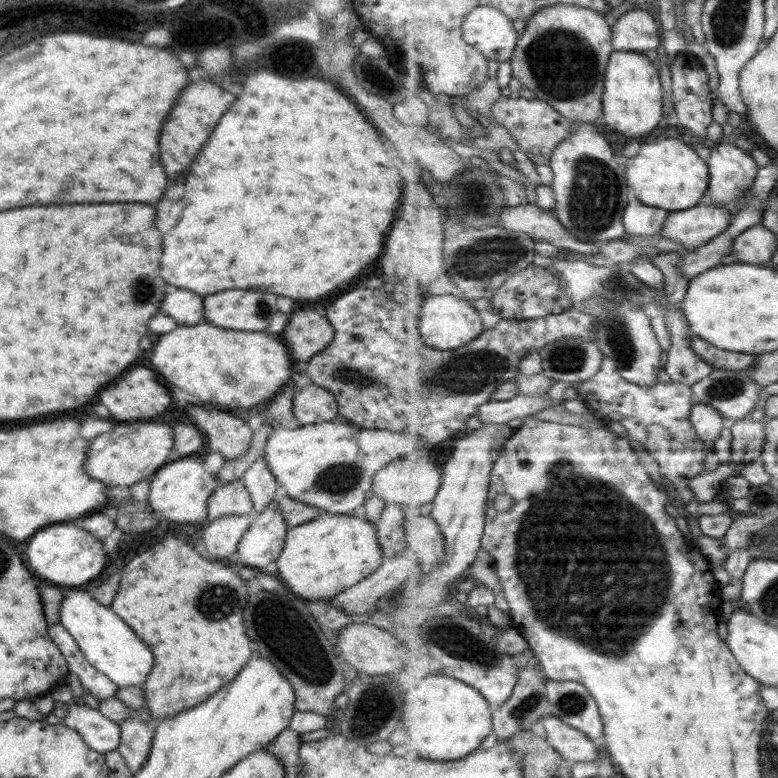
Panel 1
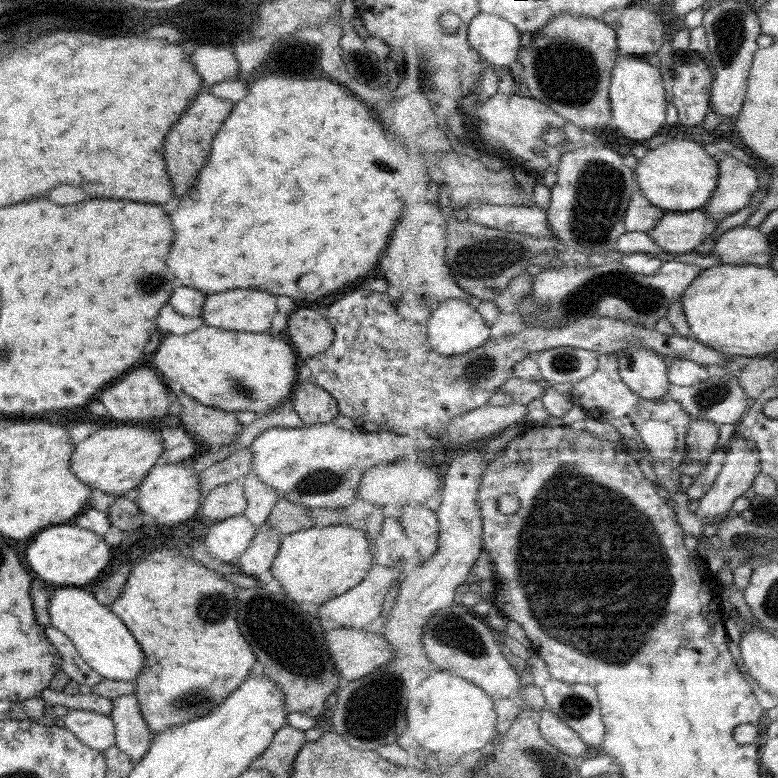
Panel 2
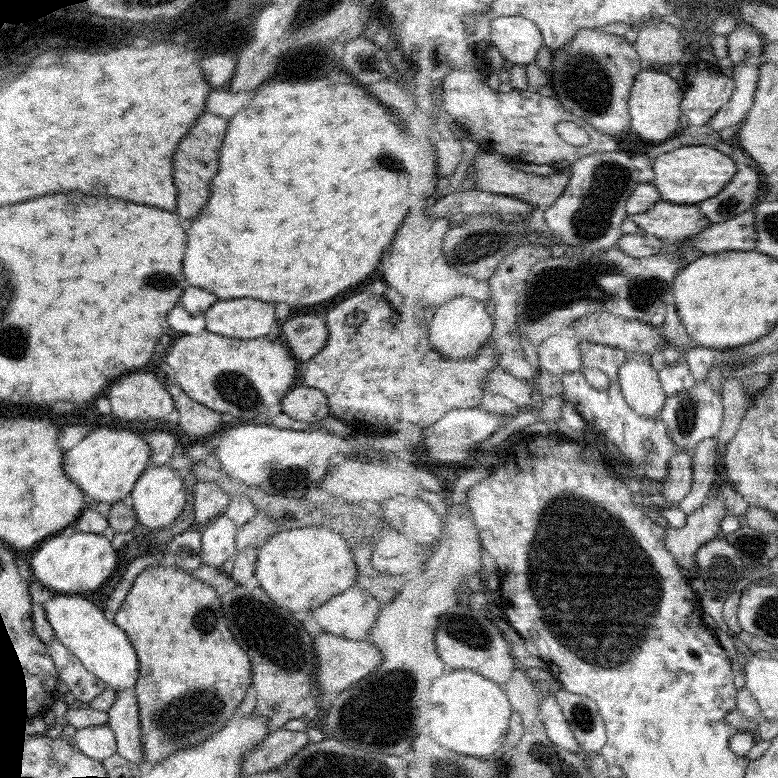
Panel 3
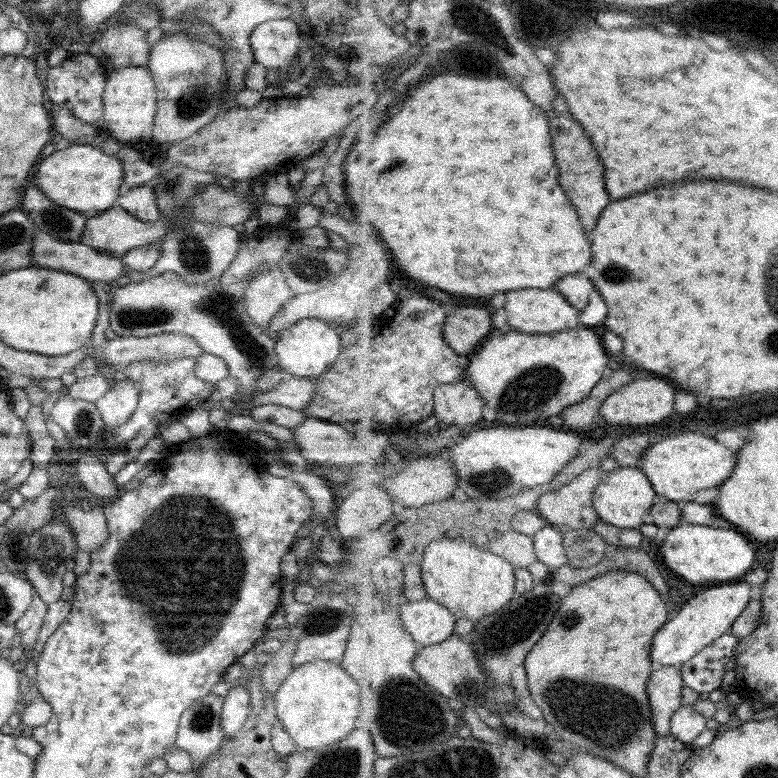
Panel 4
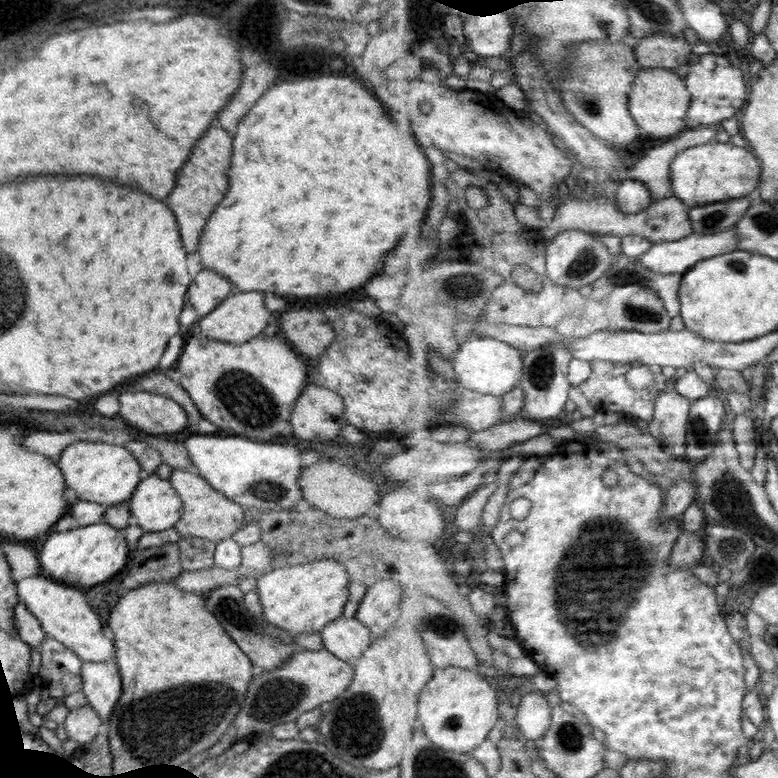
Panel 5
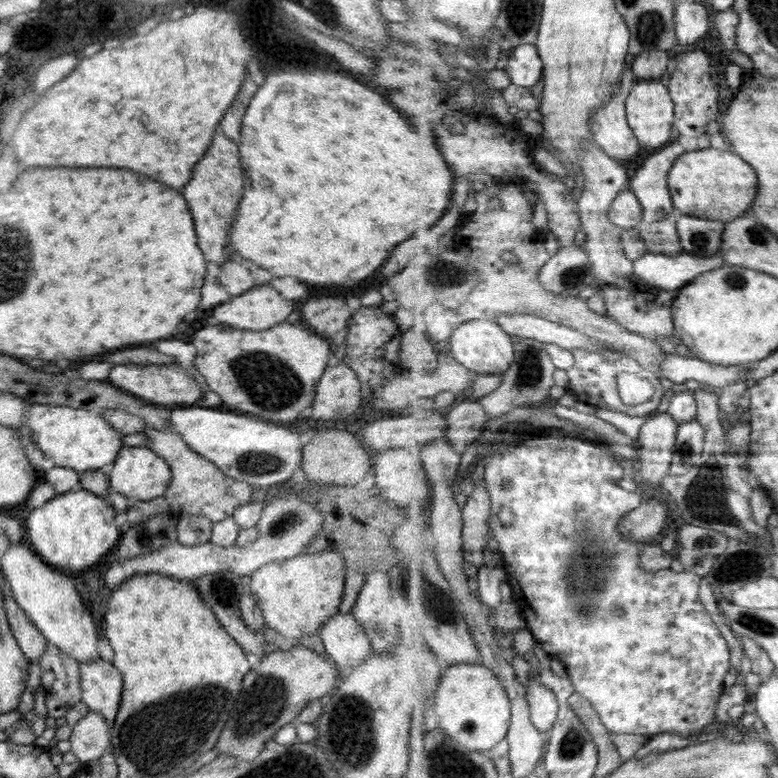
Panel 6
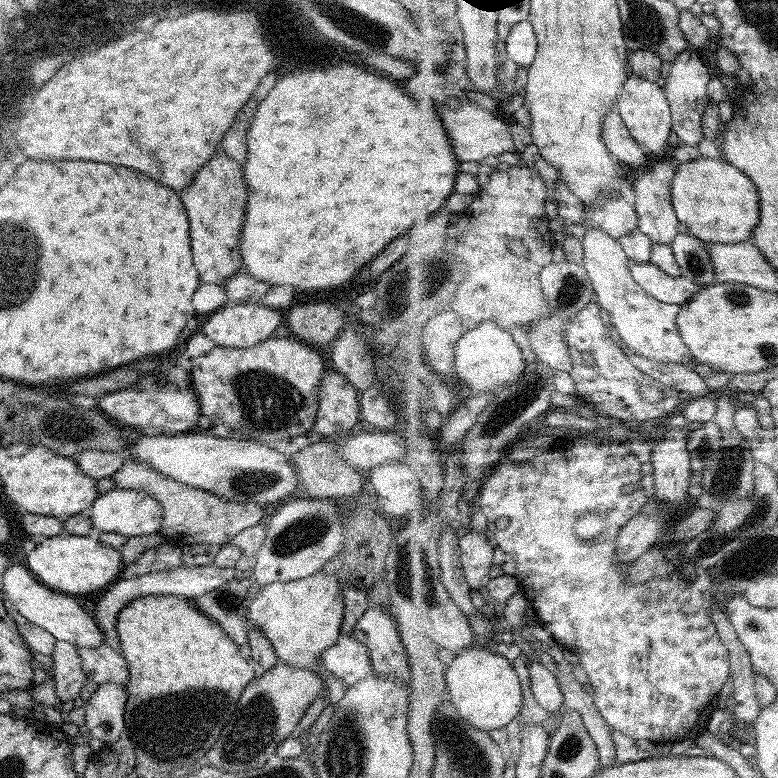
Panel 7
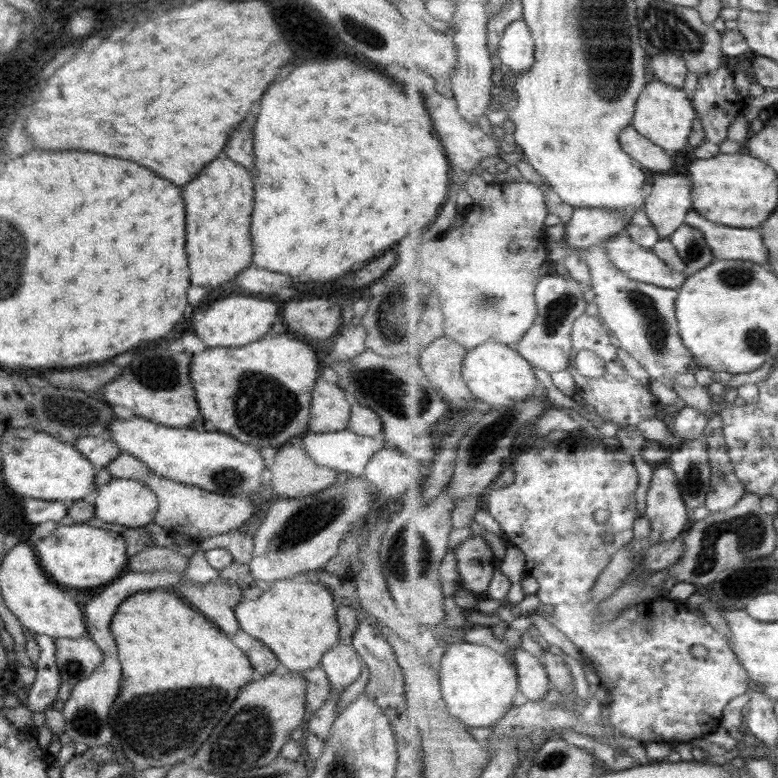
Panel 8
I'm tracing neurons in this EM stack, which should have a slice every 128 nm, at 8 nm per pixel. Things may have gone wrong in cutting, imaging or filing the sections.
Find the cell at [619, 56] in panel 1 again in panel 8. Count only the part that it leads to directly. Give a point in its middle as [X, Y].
[667, 115]

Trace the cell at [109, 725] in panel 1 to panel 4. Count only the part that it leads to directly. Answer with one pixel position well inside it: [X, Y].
[686, 724]

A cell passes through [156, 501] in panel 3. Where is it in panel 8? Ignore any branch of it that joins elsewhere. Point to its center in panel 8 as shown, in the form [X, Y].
[129, 503]

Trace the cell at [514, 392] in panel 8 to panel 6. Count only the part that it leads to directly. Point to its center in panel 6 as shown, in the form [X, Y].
[483, 345]

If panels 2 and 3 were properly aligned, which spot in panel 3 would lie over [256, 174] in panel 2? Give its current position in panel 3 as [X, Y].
[258, 183]

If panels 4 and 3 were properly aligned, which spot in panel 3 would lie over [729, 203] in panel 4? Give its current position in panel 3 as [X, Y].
[53, 207]

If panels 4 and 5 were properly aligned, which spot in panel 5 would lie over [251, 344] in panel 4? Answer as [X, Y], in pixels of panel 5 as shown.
[538, 352]

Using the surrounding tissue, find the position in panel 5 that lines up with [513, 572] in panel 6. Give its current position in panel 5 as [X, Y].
[517, 587]

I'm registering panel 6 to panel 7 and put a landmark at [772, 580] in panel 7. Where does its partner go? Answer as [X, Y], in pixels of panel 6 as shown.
[761, 589]

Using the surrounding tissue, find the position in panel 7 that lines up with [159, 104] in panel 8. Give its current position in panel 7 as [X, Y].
[161, 109]

